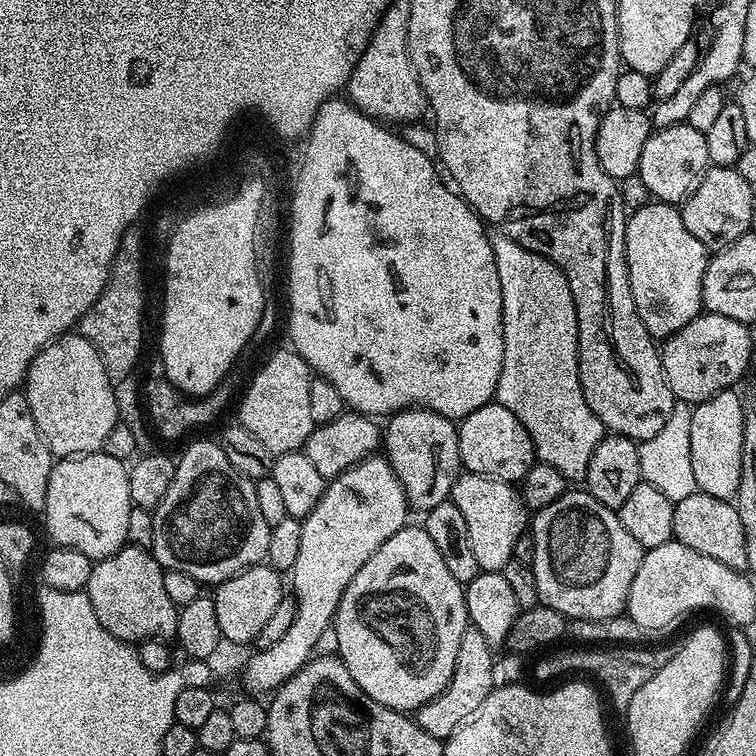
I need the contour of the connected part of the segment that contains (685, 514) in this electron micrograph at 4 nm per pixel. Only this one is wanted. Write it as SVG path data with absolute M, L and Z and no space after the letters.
M702 491L690 494L690 498L682 498L672 505L674 510L674 539L682 546L690 546L690 550L698 550L698 554L706 554L726 566L737 570L747 569L746 539L742 530L738 510L731 499L711 497Z

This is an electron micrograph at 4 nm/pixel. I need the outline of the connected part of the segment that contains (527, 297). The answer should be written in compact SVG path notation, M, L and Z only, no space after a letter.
M499 234L491 237L492 249L494 250L494 266L498 268L498 282L502 282L502 306L503 306L503 364L502 374L499 375L498 386L496 387L495 401L504 409L508 410L521 424L523 431L528 432L531 438L535 437L556 437L556 436L604 436L606 429L601 420L590 409L588 400L585 398L582 373L580 371L579 352L577 350L577 310L574 306L574 294L570 294L570 282L566 282L566 274L552 260L547 260L542 254L538 254L534 250L530 250L526 246L522 246L518 242L514 242L509 236Z

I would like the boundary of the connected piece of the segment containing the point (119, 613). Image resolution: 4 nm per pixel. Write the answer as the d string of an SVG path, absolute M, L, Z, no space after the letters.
M125 546L119 548L114 555L106 557L105 560L93 563L86 589L90 598L90 606L94 606L94 614L98 614L98 622L102 622L102 626L106 626L106 630L110 630L110 634L114 634L117 642L155 639L168 642L175 637L178 609L166 595L164 573L165 569L160 567L160 563L147 547Z

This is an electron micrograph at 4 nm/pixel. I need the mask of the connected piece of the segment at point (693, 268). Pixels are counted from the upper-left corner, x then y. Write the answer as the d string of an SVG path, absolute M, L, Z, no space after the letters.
M646 202L627 217L624 226L624 257L628 267L630 294L646 326L646 334L663 342L695 316L701 315L703 275L710 259L704 247L682 222L675 203Z

